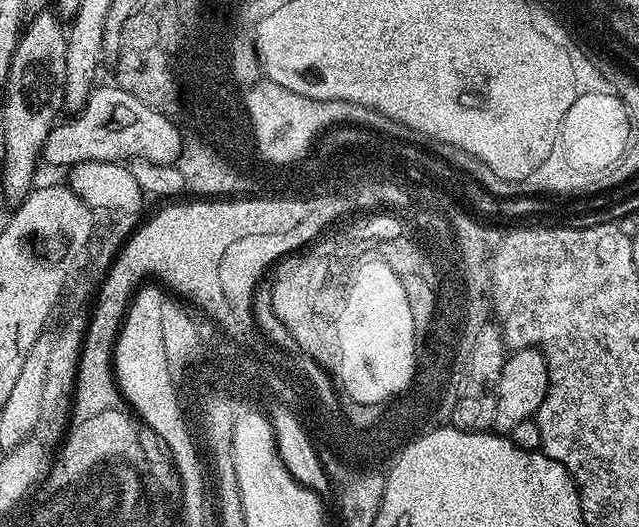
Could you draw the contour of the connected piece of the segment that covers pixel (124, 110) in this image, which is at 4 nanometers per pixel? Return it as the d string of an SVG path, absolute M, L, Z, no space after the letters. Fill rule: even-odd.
M119 86L111 87L95 87L86 103L77 109L78 117L74 121L63 119L55 124L42 150L42 160L45 163L73 166L83 160L126 162L131 153L138 152L155 160L170 160L174 156L178 151L178 137L170 124L143 107L139 98L134 98Z

